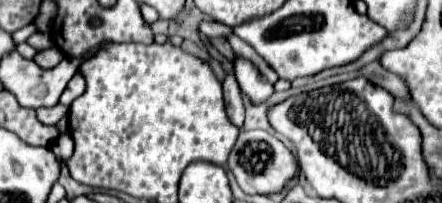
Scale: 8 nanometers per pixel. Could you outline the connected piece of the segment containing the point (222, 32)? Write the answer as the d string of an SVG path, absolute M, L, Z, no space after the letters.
M205 20L199 24L199 30L209 36L209 38L229 38L233 34L233 28L231 26L223 26L221 22L215 22L215 20Z

